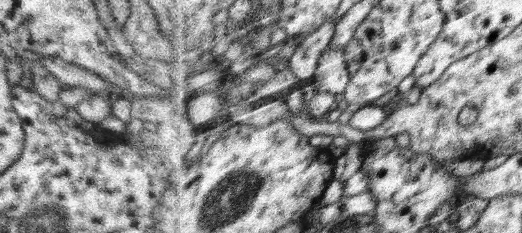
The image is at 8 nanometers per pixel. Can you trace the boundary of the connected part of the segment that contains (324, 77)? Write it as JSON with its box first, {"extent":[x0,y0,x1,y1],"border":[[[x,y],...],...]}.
{"extent":[312,48,352,94],"border":[[[333,48],[321,55],[317,72],[312,80],[318,93],[345,94],[352,82],[348,56],[343,48]]]}

